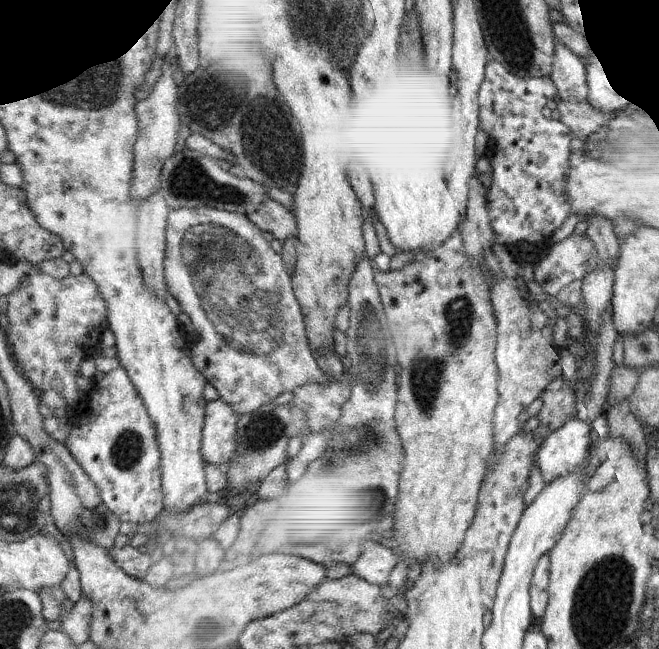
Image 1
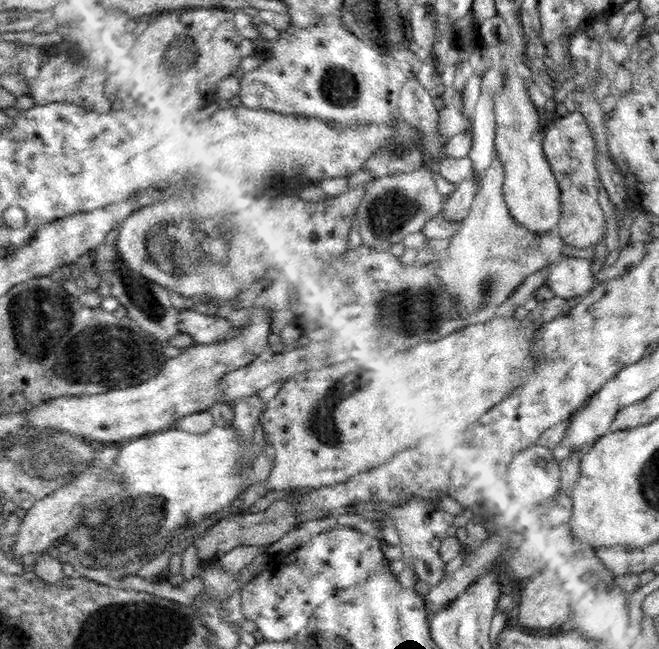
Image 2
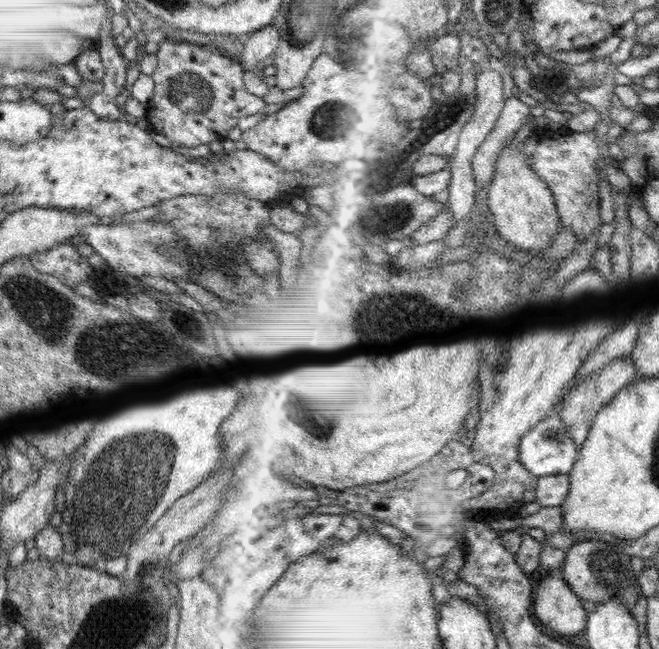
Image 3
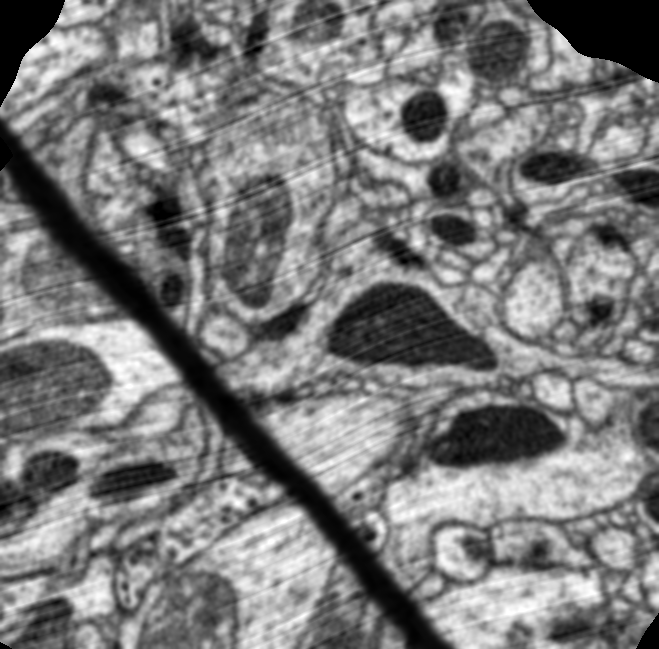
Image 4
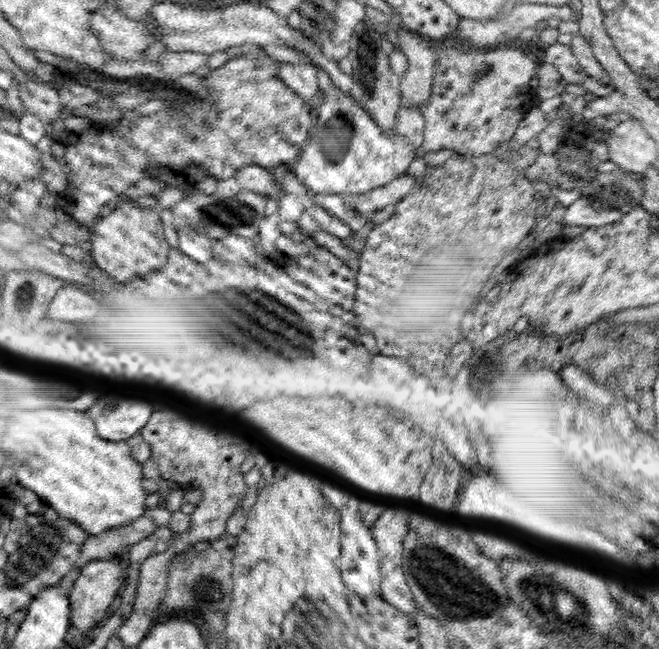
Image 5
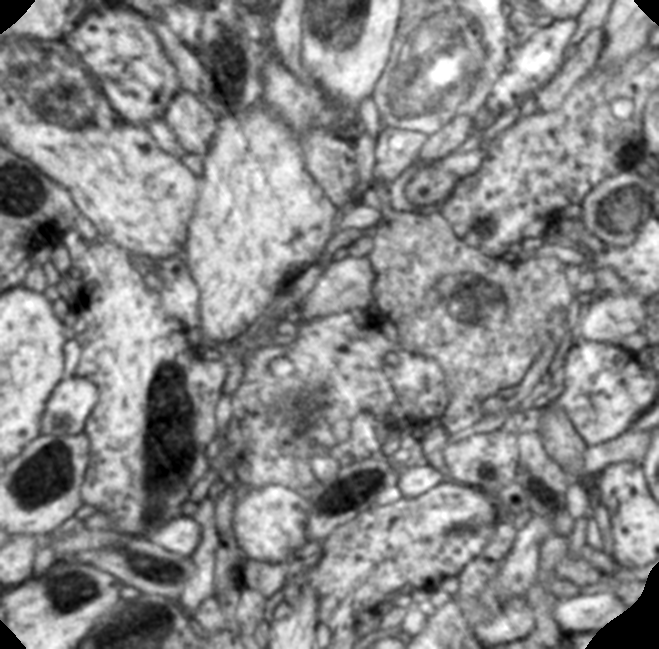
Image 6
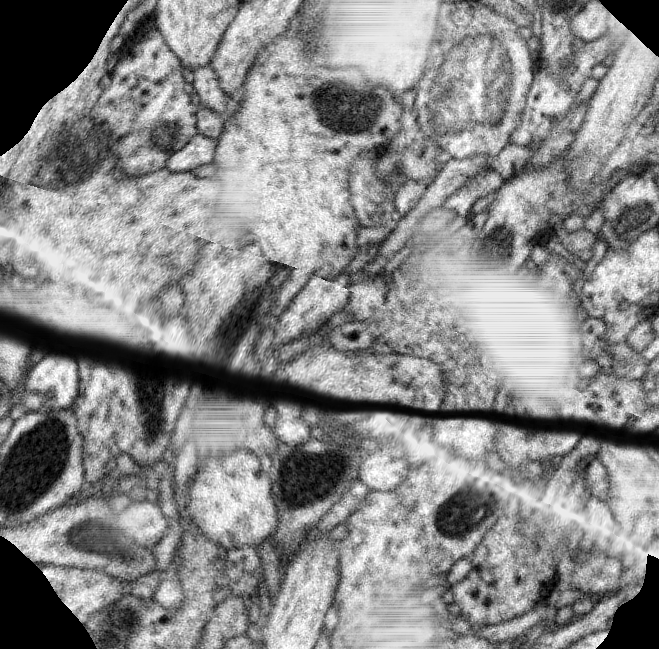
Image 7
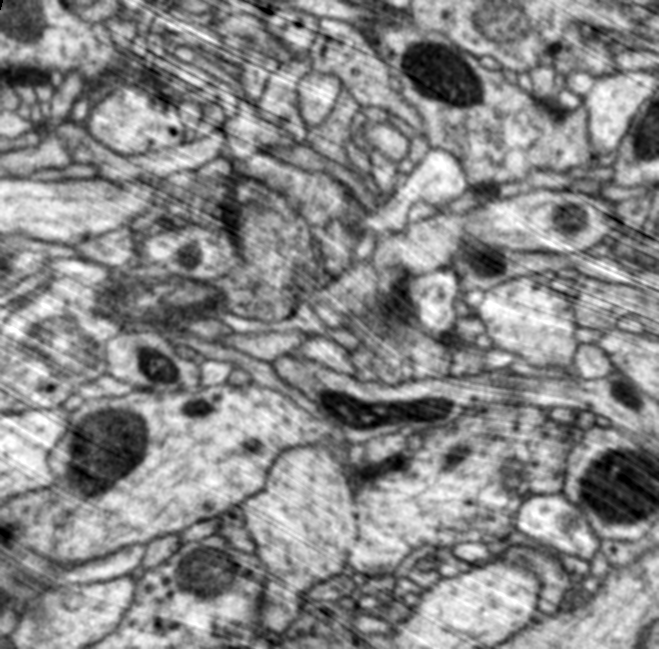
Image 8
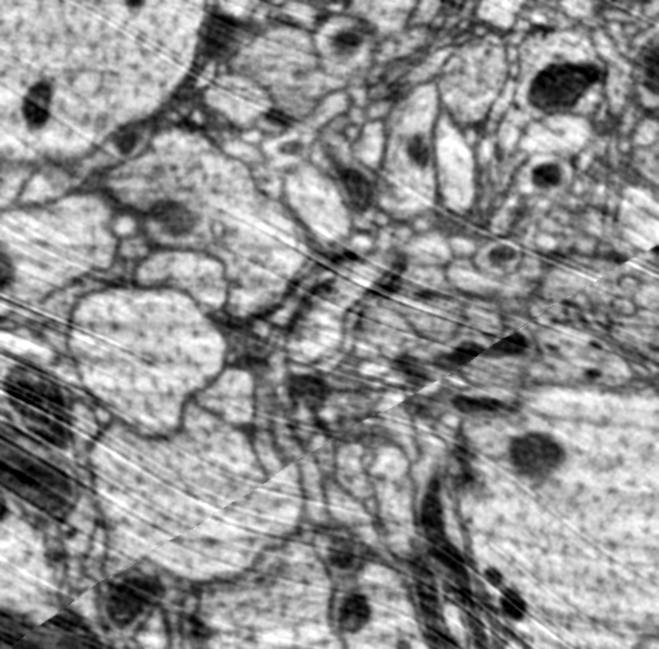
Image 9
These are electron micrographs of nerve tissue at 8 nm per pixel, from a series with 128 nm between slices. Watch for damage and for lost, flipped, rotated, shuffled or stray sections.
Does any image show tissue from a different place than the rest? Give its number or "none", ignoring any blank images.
9

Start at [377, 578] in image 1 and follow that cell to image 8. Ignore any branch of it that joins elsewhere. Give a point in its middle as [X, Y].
[592, 364]

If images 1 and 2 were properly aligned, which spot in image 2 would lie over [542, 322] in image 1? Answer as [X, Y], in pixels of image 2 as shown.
[448, 498]

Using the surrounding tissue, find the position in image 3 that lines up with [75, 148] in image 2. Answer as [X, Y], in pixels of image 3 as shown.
[88, 149]

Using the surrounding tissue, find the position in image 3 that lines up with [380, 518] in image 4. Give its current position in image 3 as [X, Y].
[473, 463]

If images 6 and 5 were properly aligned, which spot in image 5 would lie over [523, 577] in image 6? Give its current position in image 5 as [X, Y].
[302, 27]

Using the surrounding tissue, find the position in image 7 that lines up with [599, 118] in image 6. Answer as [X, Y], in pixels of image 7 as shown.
[614, 139]

